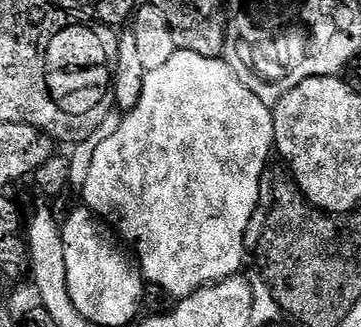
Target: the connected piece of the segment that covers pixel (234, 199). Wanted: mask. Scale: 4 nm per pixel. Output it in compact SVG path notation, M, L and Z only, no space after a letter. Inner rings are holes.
M177 50L165 66L143 72L141 78L143 89L135 109L91 156L82 203L100 221L115 227L123 235L124 245L135 247L137 267L148 285L156 284L174 298L192 296L198 288L244 271L247 231L255 211L261 208L261 178L275 146L273 112L241 84L223 58Z

